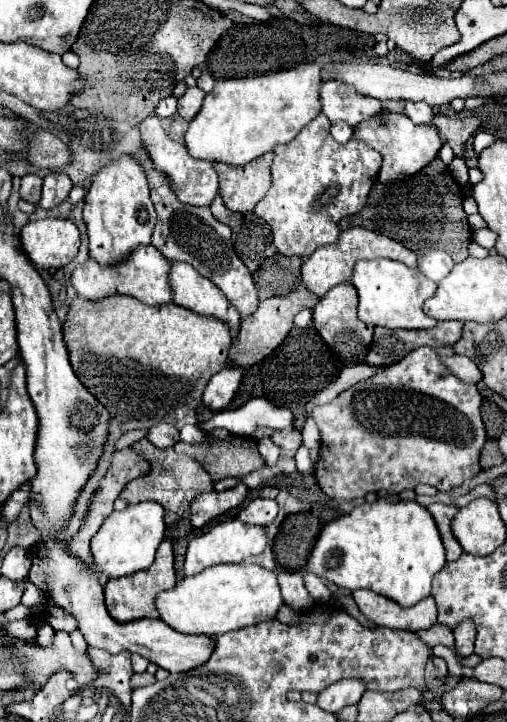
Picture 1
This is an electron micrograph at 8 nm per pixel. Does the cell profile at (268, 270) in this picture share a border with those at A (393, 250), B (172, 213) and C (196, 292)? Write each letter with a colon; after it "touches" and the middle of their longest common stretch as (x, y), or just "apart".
A: touches (300, 273)
B: touches (255, 286)
C: apart

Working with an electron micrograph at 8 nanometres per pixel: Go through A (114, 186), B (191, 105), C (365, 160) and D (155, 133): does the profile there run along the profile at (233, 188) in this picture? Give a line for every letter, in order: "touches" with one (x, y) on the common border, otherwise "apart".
A: apart
B: apart
C: touches (271, 180)
D: touches (218, 177)

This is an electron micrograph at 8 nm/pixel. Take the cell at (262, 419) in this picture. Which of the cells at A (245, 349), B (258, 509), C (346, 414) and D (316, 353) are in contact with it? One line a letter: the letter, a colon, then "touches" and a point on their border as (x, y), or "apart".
A: apart
B: apart
C: apart
D: touches (268, 400)

